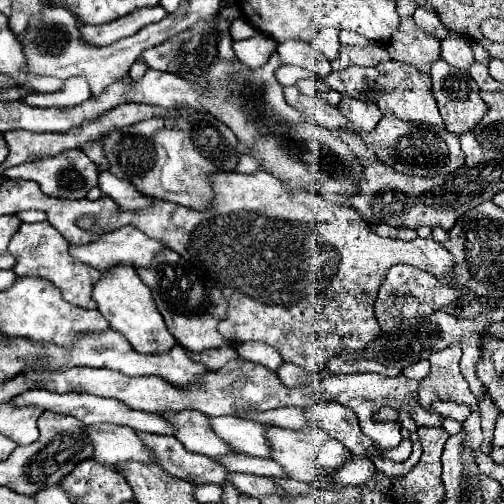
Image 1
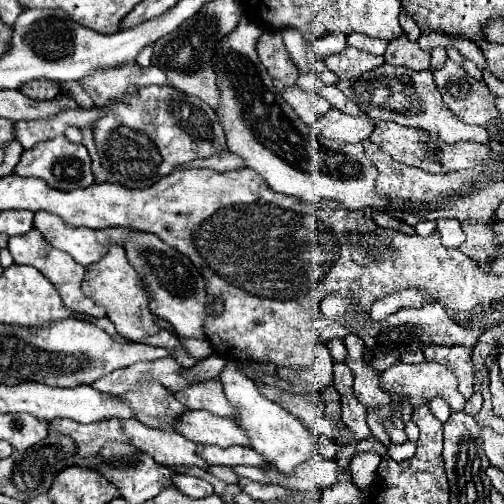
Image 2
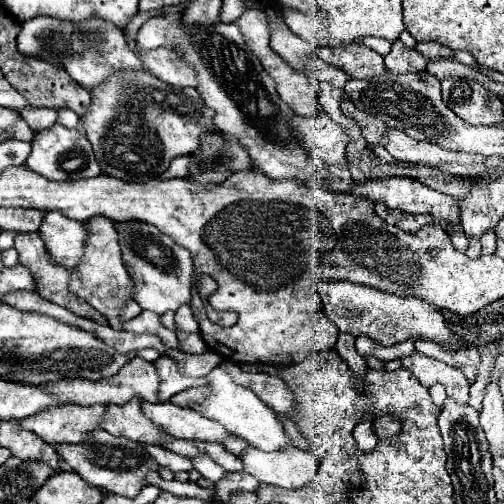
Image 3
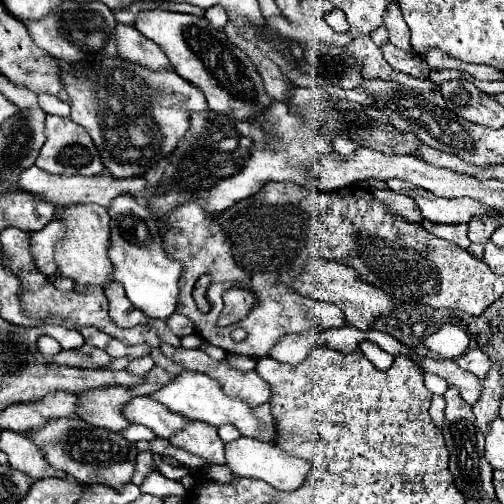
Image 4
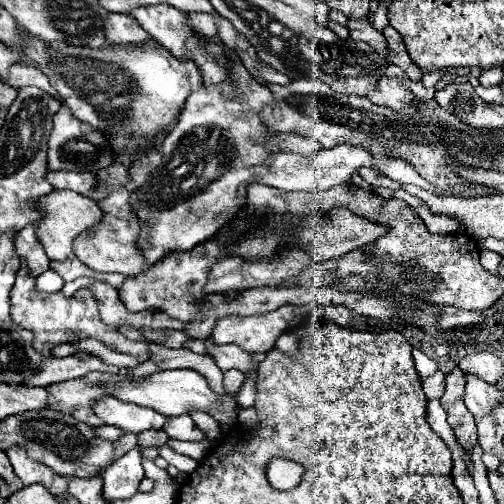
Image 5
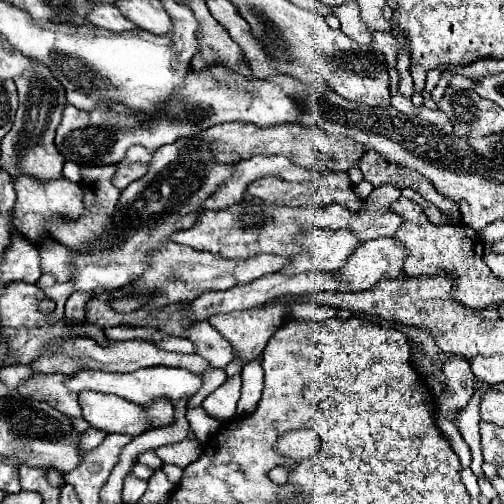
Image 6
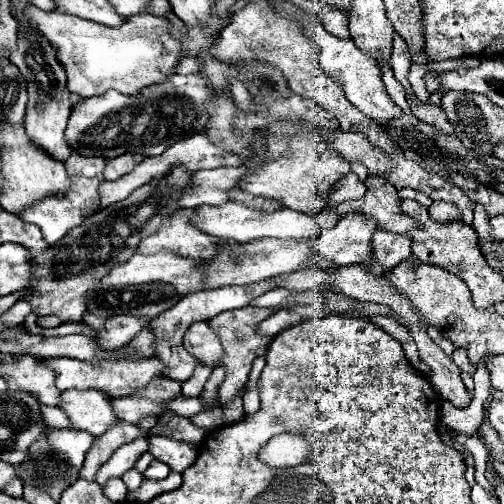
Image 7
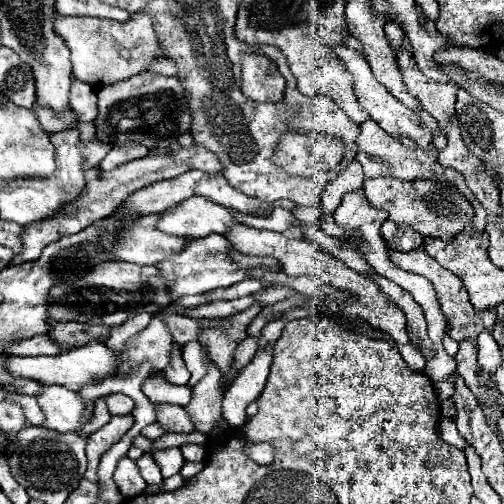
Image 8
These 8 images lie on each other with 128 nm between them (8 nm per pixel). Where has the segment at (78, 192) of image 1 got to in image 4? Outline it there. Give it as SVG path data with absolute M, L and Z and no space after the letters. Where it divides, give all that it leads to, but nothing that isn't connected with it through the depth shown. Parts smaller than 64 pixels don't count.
M46 116L44 124L46 124L46 142L36 158L38 168L42 168L48 174L66 174L66 176L70 174L90 176L90 174L100 174L104 170L100 154L84 128L60 116Z

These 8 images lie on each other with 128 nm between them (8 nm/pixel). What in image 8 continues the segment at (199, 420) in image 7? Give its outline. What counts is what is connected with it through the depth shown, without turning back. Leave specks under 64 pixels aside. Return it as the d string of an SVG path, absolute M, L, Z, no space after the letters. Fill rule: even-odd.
M158 404L156 412L158 412L158 422L166 430L170 430L170 432L186 432L186 434L194 431L194 424L184 408L176 408L172 404ZM186 416L188 416L188 420L186 420Z

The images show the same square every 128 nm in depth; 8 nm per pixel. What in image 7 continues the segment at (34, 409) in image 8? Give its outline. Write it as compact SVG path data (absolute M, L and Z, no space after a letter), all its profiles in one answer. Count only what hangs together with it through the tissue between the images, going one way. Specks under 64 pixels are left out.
M42 406L42 414L44 414L44 422L48 424L48 428L70 428L70 420L66 412L62 412L62 408Z

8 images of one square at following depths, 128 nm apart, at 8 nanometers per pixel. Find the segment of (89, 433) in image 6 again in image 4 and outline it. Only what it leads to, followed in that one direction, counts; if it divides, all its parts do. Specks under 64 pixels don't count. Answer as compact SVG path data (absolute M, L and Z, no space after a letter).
M130 424L128 430L120 432L124 438L128 438L130 442L138 442L138 440L154 440L156 434L150 430L150 428L144 428L144 426L138 426L138 424Z

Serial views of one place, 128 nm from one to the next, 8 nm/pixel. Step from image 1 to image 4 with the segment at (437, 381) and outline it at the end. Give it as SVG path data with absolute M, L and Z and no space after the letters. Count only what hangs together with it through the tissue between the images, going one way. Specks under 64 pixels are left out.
M468 350L460 358L456 358L456 364L468 372L472 372L478 378L484 378L490 370L490 358L482 350Z

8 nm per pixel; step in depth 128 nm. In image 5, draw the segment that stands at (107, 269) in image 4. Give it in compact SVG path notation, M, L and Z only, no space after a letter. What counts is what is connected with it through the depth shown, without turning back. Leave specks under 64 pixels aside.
M54 190L52 194L40 200L40 208L46 212L46 216L38 222L38 236L48 258L58 260L58 262L64 262L70 256L74 256L74 240L82 236L84 232L92 230L104 216L100 212L100 206L94 200L80 196L72 190Z

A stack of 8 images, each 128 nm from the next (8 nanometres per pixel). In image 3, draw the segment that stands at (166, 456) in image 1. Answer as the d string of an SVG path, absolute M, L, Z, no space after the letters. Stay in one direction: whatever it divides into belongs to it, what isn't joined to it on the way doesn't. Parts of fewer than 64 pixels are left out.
M132 400L126 406L108 406L102 428L114 436L124 436L134 442L162 446L168 438L172 438L164 428L154 426L144 412L138 408L138 400Z

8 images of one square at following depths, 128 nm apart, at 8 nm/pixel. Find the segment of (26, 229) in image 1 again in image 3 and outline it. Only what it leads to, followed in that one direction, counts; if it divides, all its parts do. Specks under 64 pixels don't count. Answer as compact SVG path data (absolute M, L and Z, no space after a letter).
M32 232L32 234L16 234L14 248L18 250L18 262L24 264L26 268L30 268L30 272L34 274L42 298L46 298L46 300L50 300L50 302L54 302L54 304L60 304L60 306L68 308L70 312L74 312L74 314L78 314L78 316L84 316L84 318L96 320L96 322L100 322L100 324L106 324L106 320L104 320L104 316L102 316L100 312L96 312L88 302L80 300L76 294L70 292L68 282L70 282L72 270L70 270L70 268L64 268L64 266L56 264L56 260L52 260L52 256L48 254L44 242L40 240L40 236L38 236L36 232Z

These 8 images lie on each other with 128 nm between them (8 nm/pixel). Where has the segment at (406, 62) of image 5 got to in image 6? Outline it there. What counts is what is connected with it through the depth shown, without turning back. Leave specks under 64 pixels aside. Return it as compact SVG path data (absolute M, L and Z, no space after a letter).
M374 32L372 46L380 54L384 54L388 68L394 68L396 66L396 60L398 60L398 54L400 52L398 52L398 38L392 32Z

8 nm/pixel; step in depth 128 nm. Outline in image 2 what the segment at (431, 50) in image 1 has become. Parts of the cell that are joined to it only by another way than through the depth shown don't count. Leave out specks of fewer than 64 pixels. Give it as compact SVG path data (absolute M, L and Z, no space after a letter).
M402 34L396 40L388 42L384 58L388 64L394 66L406 66L412 70L430 70L432 56L430 50L422 50L418 42L412 42L406 34Z

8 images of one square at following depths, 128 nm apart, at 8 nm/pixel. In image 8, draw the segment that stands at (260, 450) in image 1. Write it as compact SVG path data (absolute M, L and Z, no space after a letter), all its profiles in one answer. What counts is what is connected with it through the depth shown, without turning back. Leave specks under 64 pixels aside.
M44 386L36 396L46 414L44 428L56 432L82 432L88 402L64 386Z

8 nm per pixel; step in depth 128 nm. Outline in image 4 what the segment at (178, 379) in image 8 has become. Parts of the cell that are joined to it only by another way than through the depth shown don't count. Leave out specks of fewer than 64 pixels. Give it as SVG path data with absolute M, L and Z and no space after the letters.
M190 422L186 430L174 434L170 442L178 448L184 448L192 454L202 456L210 464L224 464L224 442L216 434L214 426L202 424L202 422Z

